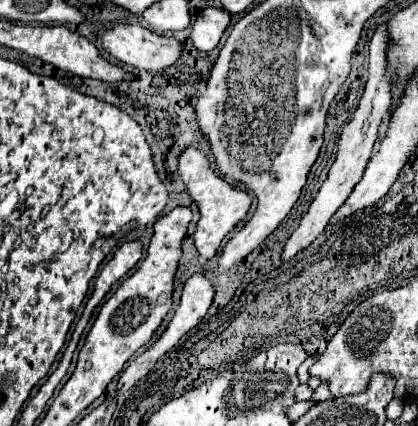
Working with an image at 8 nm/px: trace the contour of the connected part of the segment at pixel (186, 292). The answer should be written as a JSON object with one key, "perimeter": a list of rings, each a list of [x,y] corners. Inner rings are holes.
{"perimeter":[[[202,271],[192,273],[192,275],[188,277],[188,281],[184,283],[180,307],[178,307],[178,311],[174,313],[172,321],[168,323],[166,331],[162,333],[162,337],[160,337],[160,339],[158,339],[150,349],[146,349],[140,357],[136,357],[136,359],[129,364],[126,371],[124,371],[123,375],[119,378],[117,386],[118,389],[121,388],[121,382],[123,381],[130,380],[134,383],[134,381],[138,382],[144,378],[152,370],[154,363],[156,363],[156,361],[158,361],[158,359],[160,359],[168,349],[172,349],[172,347],[180,341],[180,337],[182,337],[184,333],[188,333],[190,329],[194,329],[194,327],[204,319],[204,315],[206,315],[206,311],[208,311],[208,307],[210,307],[210,303],[212,303],[212,297],[214,297],[214,285],[212,285],[212,281],[210,281]],[[132,375],[134,375],[134,377]]]}

